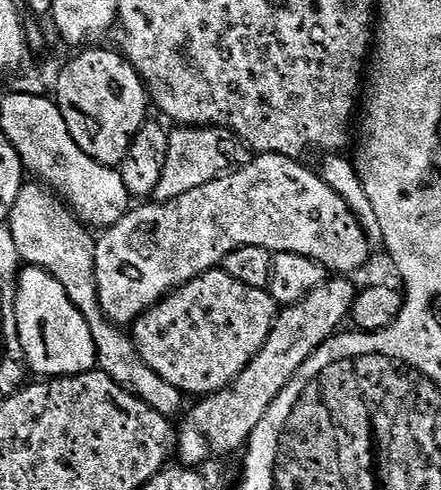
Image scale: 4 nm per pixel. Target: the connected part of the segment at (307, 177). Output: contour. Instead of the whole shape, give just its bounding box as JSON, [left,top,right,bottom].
[96,154,370,326]

